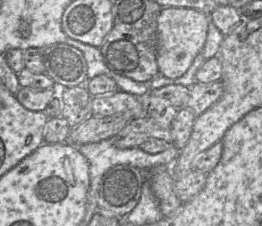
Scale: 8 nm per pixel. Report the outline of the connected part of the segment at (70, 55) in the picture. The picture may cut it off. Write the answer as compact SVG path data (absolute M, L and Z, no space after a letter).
M54 43L47 47L34 47L42 48L42 59L45 66L45 74L51 78L54 83L59 83L64 87L75 87L77 85L84 85L86 87L87 80L87 62L84 55L77 48L66 43Z

